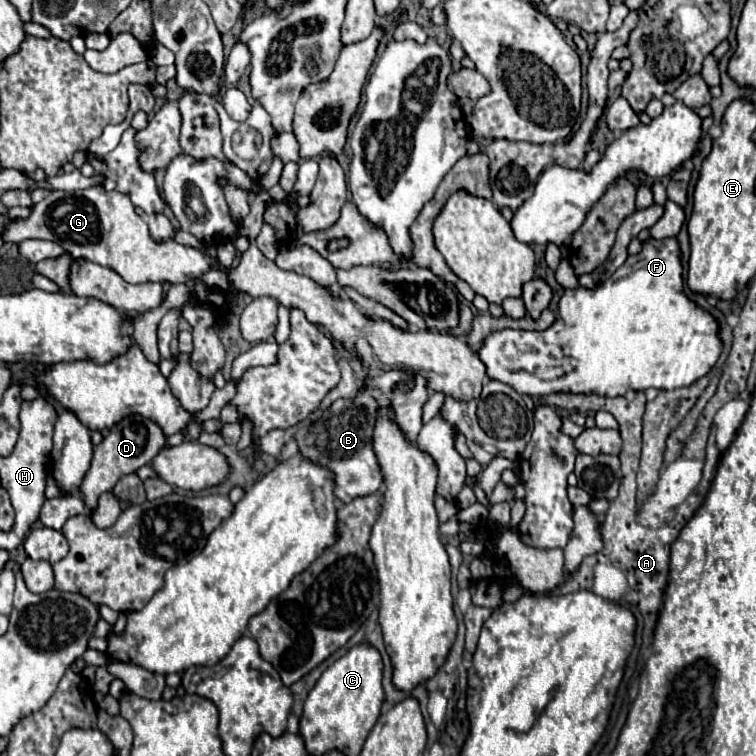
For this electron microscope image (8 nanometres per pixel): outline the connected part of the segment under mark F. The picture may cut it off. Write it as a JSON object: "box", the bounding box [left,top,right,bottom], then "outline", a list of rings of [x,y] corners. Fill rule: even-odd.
{"box":[479,239,723,397],"outline":[[[647,239],[643,243],[643,251],[639,255],[629,255],[629,259],[625,261],[625,265],[611,277],[607,279],[607,283],[601,283],[595,289],[585,289],[585,287],[577,287],[577,289],[567,289],[559,301],[559,313],[561,317],[553,323],[553,327],[549,327],[547,331],[513,331],[513,329],[503,329],[497,331],[493,335],[489,335],[485,339],[485,345],[479,351],[481,361],[487,367],[487,375],[491,379],[497,379],[501,383],[511,385],[515,391],[523,393],[523,395],[531,395],[531,397],[541,397],[541,395],[549,395],[555,391],[595,391],[597,395],[623,395],[627,389],[633,391],[645,391],[649,387],[655,389],[679,389],[679,387],[689,387],[691,383],[695,383],[699,377],[707,375],[711,371],[711,367],[717,363],[719,355],[723,353],[723,341],[719,337],[719,321],[701,305],[697,305],[693,299],[687,297],[685,293],[685,283],[683,283],[683,263],[681,263],[681,249],[677,239]]]}

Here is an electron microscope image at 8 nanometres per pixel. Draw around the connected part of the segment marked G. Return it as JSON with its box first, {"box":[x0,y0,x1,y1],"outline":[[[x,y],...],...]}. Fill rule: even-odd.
{"box":[3,185,215,283],"outline":[[[103,185],[83,191],[51,191],[33,207],[33,213],[27,219],[11,221],[3,233],[3,241],[7,243],[19,243],[25,239],[53,241],[73,259],[83,257],[109,267],[127,283],[187,283],[189,279],[199,279],[211,265],[215,265],[215,259],[197,249],[179,245],[173,239],[167,243],[155,243],[149,235],[147,223],[135,213],[131,199],[119,191],[105,191]]]}

